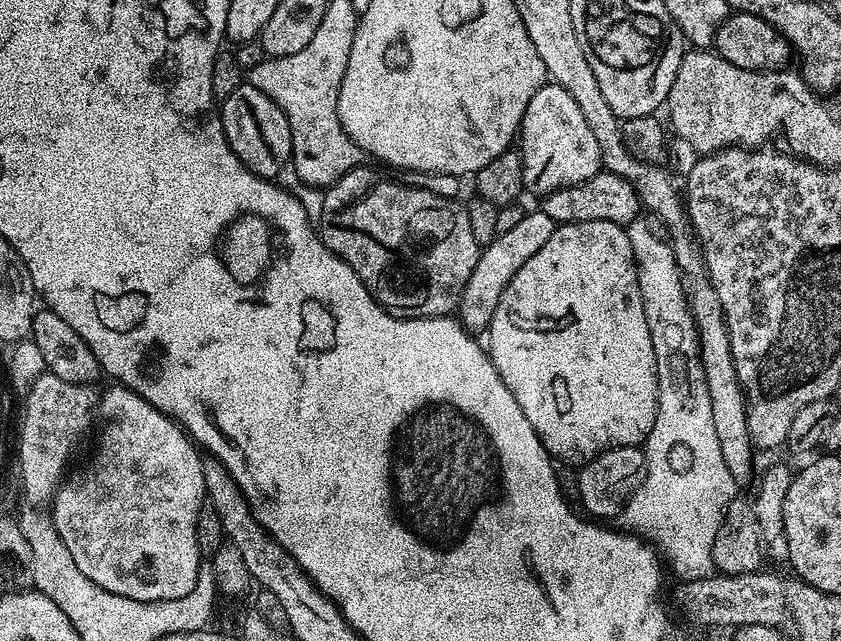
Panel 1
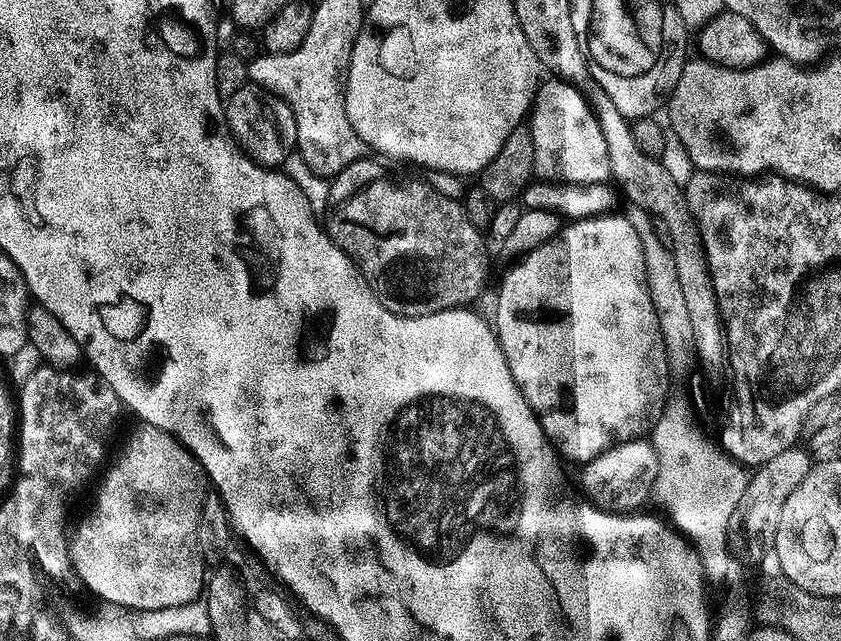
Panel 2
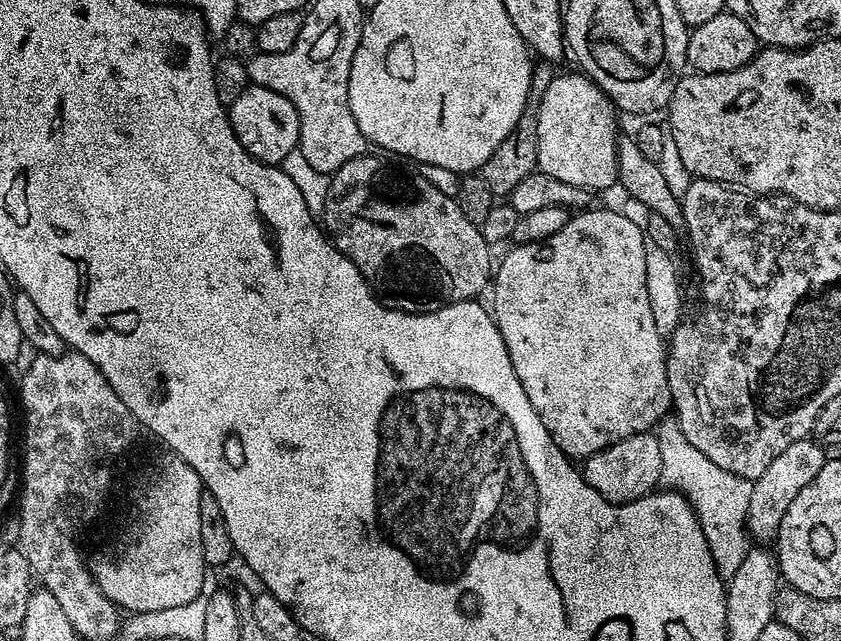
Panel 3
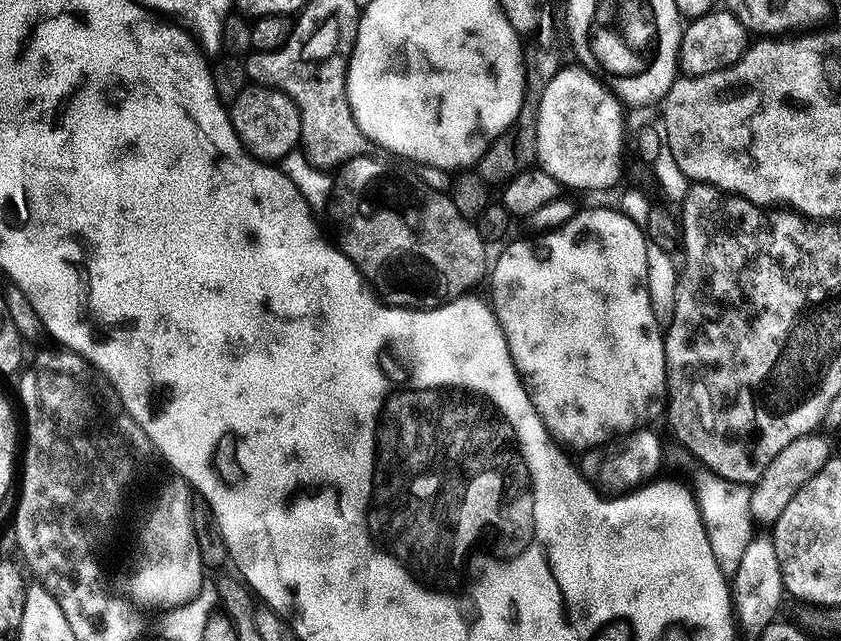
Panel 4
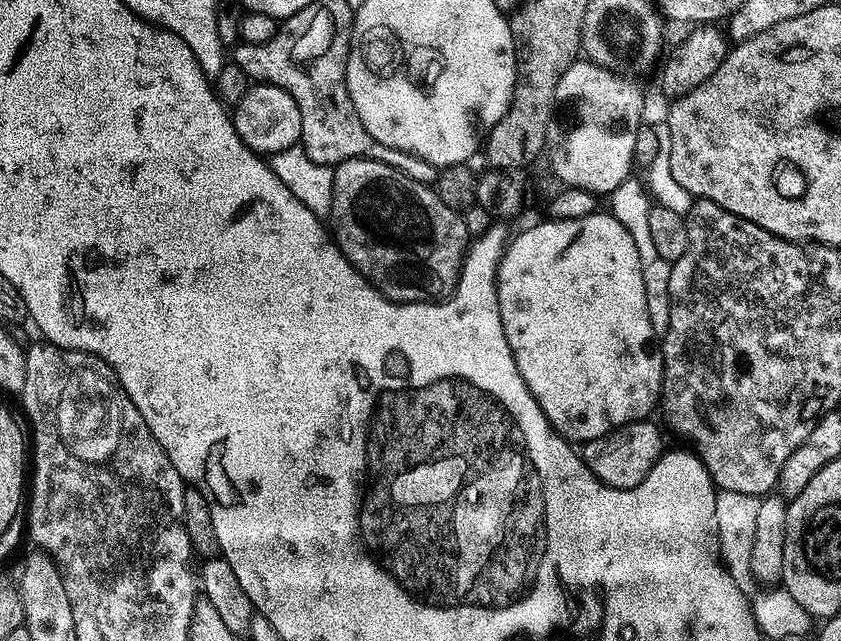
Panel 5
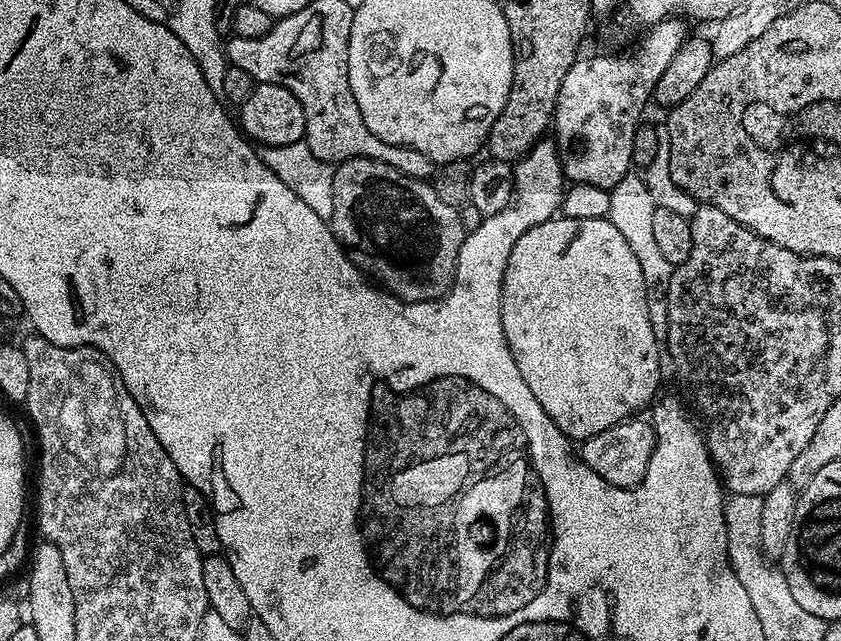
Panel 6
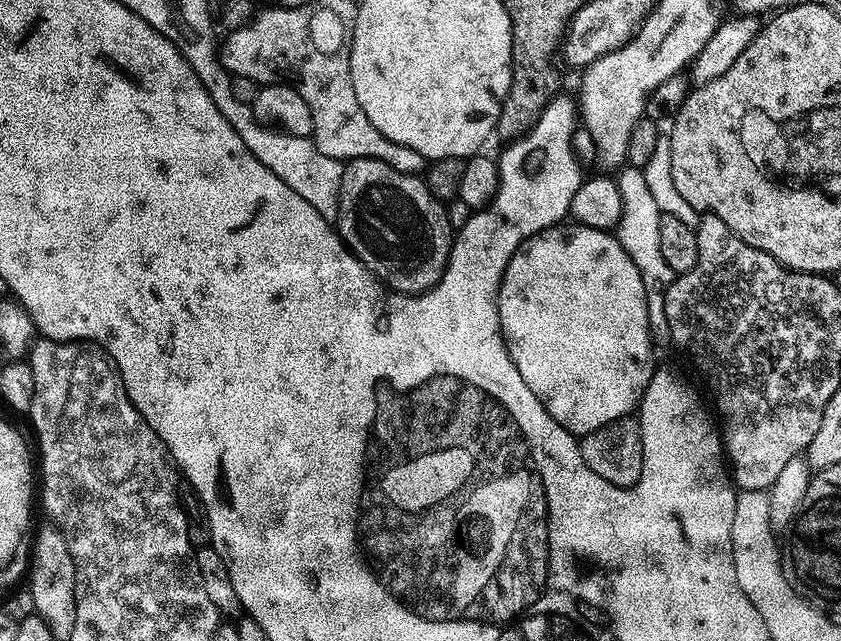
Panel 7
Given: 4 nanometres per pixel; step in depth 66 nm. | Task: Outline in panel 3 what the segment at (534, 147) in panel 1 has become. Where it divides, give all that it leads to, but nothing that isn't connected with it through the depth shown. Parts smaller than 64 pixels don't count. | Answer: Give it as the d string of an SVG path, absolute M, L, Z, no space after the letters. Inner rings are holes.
M575 75L554 77L540 96L540 109L534 112L538 138L536 166L539 171L550 174L550 178L558 178L558 182L570 182L589 190L608 188L618 180L618 133L612 129L604 93L589 77Z

